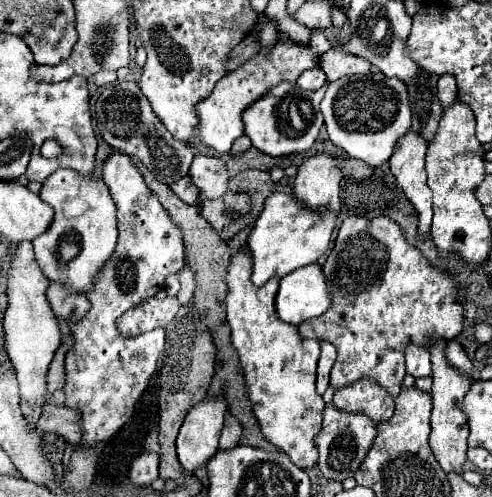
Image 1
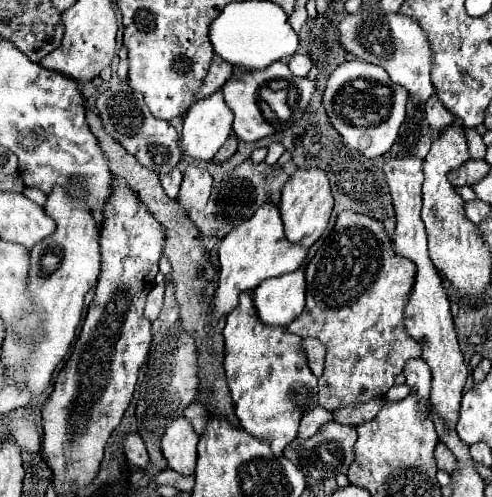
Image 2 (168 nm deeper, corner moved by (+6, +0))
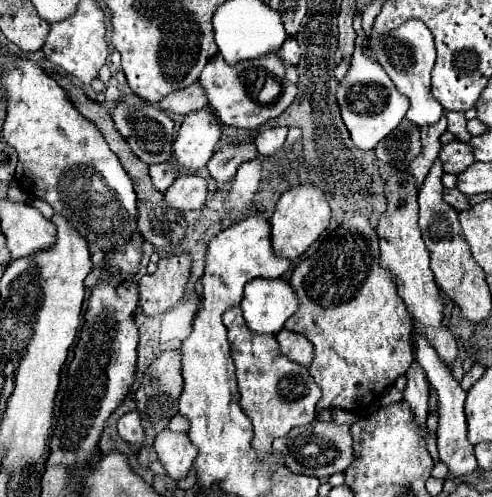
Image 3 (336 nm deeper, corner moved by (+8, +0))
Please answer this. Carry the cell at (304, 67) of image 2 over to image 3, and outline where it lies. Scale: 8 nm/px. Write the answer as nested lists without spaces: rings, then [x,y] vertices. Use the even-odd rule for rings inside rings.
[[[286,39],[282,49],[280,49],[280,57],[288,63],[288,65],[298,65],[300,61],[300,47],[296,43],[296,39]]]

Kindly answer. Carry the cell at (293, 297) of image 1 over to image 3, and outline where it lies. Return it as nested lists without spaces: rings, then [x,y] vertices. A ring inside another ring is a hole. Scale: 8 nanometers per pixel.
[[[258,277],[246,283],[240,307],[252,331],[276,335],[284,329],[286,319],[290,319],[298,311],[298,297],[294,295],[286,279]]]

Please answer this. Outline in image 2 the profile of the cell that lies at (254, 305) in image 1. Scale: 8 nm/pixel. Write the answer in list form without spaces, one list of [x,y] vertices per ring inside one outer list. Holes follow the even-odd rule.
[[[242,293],[234,311],[228,313],[224,339],[224,369],[234,399],[236,417],[248,433],[270,439],[272,451],[280,455],[284,447],[296,439],[302,413],[308,413],[318,405],[318,379],[310,371],[300,349],[302,339],[282,327],[266,327],[256,317],[250,293]],[[302,387],[306,387],[308,391],[296,391]]]

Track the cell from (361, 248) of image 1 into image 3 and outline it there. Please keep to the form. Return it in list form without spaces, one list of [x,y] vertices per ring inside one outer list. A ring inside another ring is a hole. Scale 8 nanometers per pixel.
[[[354,215],[340,223],[332,233],[328,233],[320,247],[304,261],[300,261],[290,277],[290,285],[300,299],[298,311],[286,321],[288,331],[302,333],[314,343],[314,361],[310,365],[310,375],[322,389],[322,399],[316,411],[324,409],[344,409],[360,411],[368,401],[376,401],[392,383],[406,373],[414,361],[412,343],[412,323],[402,299],[396,293],[396,279],[390,271],[384,271],[378,261],[378,239],[376,229],[370,225],[368,217]]]

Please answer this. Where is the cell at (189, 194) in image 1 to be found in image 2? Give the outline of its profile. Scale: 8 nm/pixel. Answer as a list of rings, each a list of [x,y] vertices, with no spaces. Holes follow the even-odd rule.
[[[172,169],[170,173],[160,173],[160,183],[162,183],[166,195],[172,197],[172,199],[176,199],[178,191],[180,191],[180,183],[182,183],[180,169]]]

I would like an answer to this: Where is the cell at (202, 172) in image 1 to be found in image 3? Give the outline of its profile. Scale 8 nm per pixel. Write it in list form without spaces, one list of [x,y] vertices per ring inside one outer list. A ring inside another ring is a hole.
[[[186,173],[176,177],[176,181],[168,187],[164,193],[164,199],[170,207],[178,211],[198,211],[204,207],[208,189],[206,189],[206,179],[196,175],[196,173]]]

